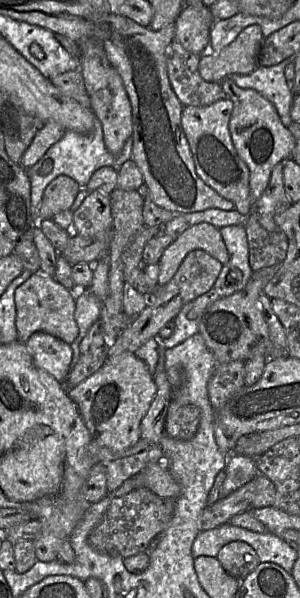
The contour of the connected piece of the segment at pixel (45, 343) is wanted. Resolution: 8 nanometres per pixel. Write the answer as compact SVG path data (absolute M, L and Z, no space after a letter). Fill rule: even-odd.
M46 332L33 333L25 343L34 364L64 383L72 369L71 345Z

